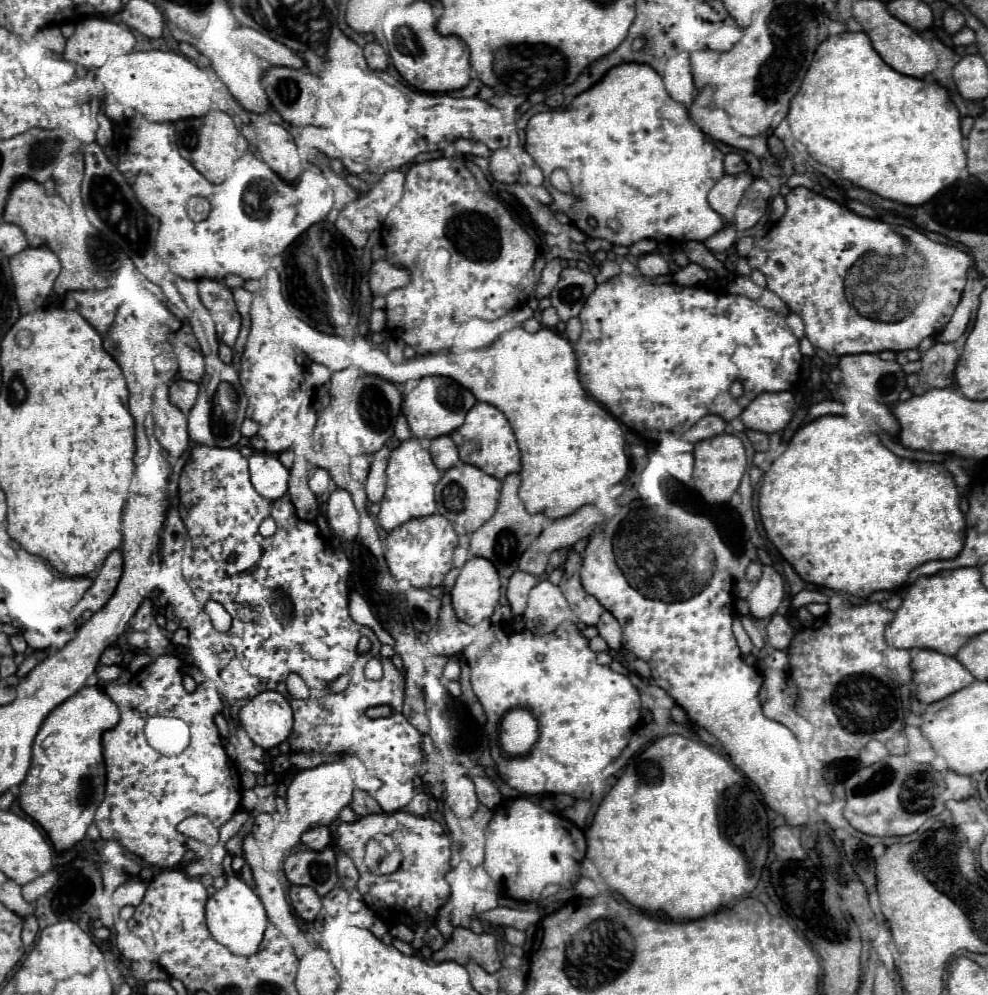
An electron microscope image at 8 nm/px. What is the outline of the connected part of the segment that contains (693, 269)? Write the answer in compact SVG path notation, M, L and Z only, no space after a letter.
M689 263L673 275L673 281L677 285L701 285L707 281L707 271L697 263Z

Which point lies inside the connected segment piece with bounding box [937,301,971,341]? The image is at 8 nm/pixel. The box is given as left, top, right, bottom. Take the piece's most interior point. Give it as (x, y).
(959, 322)

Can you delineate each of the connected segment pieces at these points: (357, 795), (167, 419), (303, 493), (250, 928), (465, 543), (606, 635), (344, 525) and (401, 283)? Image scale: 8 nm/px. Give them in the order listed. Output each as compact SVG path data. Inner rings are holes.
M355 789L355 791L353 791L351 809L353 809L359 817L369 815L369 813L379 813L379 811L381 811L379 803L377 803L367 791L361 791L361 789Z
M159 385L153 399L155 439L171 457L181 457L189 447L187 415L169 401L169 387Z
M295 459L293 467L291 467L291 477L289 477L289 497L291 497L291 503L295 505L297 517L313 521L315 513L311 513L311 511L317 511L317 497L309 489L307 479L309 479L307 461Z
M233 871L227 873L225 887L215 891L215 895L211 895L207 899L205 915L207 915L207 927L209 927L209 933L213 935L213 939L219 941L221 945L225 945L235 955L253 955L259 949L261 939L263 939L263 931L269 923L261 899Z
M461 535L459 537L459 545L455 549L453 563L455 563L455 567L463 567L469 559L471 559L471 553L469 553L469 537L467 535Z
M605 611L601 615L601 619L597 623L597 629L599 629L599 635L607 641L609 649L613 649L613 651L619 651L621 649L621 639L623 639L621 627L619 627L617 619L609 611Z
M335 489L327 501L327 519L331 529L343 539L353 541L359 531L359 513L349 491Z
M379 259L371 265L371 273L369 273L371 281L371 291L373 295L387 295L389 291L397 289L397 287L405 287L411 279L411 271L409 269L399 269L397 265L391 265L385 259Z

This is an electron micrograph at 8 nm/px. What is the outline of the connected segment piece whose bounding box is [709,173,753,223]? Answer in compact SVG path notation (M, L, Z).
M749 173L723 175L709 191L709 205L723 217L725 223L735 221L735 209L741 201L745 189L751 185L751 181L753 181L753 177Z

